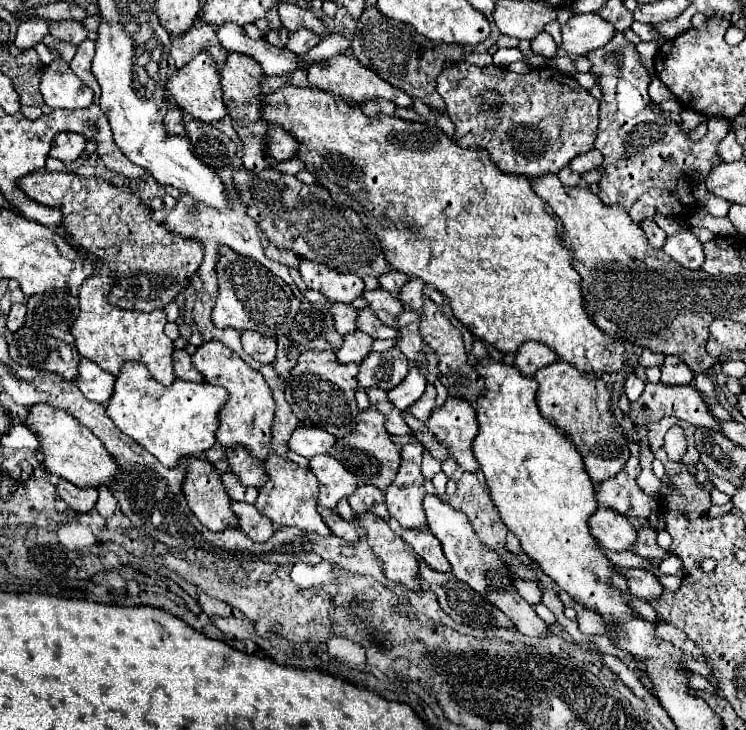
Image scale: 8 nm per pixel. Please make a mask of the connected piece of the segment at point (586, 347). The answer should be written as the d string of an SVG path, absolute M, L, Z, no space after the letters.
M284 86L284 88L276 90L274 94L264 96L262 102L264 102L264 110L262 110L264 120L282 124L284 130L294 134L302 142L302 148L298 150L298 156L300 156L300 160L304 160L306 170L310 170L318 176L318 184L328 188L338 204L352 206L360 214L362 222L366 222L366 226L370 226L370 230L374 230L378 234L378 238L382 242L382 248L386 252L388 264L398 272L402 270L408 276L418 276L424 282L438 288L450 300L456 318L462 320L462 324L474 336L478 336L480 340L486 340L488 344L492 344L500 352L510 352L510 354L518 354L518 346L522 346L524 342L536 340L536 342L552 348L558 354L558 358L576 366L576 370L588 372L588 374L600 374L600 372L610 374L610 372L620 372L620 370L626 368L626 348L624 348L624 344L620 344L618 340L608 338L588 316L586 306L584 306L584 296L582 296L582 290L580 290L580 274L572 266L574 254L572 254L570 248L566 248L562 244L556 218L548 212L544 202L532 190L532 180L530 178L520 176L520 174L504 174L502 170L496 170L492 166L492 160L488 160L486 150L462 148L434 124L406 122L402 118L396 118L396 116L390 118L390 116L384 116L384 114L378 114L378 116L370 118L370 116L364 116L356 106L350 106L350 104L342 102L342 98L336 98L336 96L332 96L328 92L322 92L322 90L316 90L316 88Z

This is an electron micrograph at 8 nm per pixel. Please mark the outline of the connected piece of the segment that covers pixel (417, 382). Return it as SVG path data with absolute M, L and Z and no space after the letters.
M412 366L408 376L394 388L388 392L388 398L390 402L400 408L400 410L406 410L412 402L416 402L424 390L426 390L426 376L422 374L422 368L420 366Z

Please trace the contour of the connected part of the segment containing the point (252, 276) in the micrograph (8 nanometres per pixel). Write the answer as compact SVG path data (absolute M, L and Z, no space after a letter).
M220 246L218 254L220 260L216 264L216 272L220 290L216 306L212 310L212 322L220 328L236 328L238 332L256 330L272 338L278 338L280 334L290 336L290 322L300 308L300 300L292 294L292 288L258 260L240 256L228 246Z

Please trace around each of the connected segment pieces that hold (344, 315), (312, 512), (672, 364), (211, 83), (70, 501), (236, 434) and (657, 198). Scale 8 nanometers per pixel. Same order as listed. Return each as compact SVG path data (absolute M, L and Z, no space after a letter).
M334 302L330 304L330 312L334 314L334 322L336 322L336 330L340 330L340 334L350 334L352 330L356 330L356 320L358 320L358 308L354 308L352 304L346 302Z
M270 456L266 462L266 472L268 472L268 482L258 490L258 500L256 508L266 514L276 526L296 526L306 532L316 532L320 536L328 536L330 528L324 524L320 512L318 512L318 482L316 476L292 460L284 460L280 456Z
M668 356L662 364L662 382L664 384L690 384L694 372L676 356Z
M202 50L192 62L188 62L184 68L180 68L176 74L170 76L168 80L168 98L176 100L176 104L184 110L184 114L189 115L202 122L217 122L228 114L228 108L224 106L222 90L220 90L220 70L210 56L208 50Z
M58 480L58 496L76 512L88 512L94 508L96 500L98 500L98 490L96 488L78 488L72 482L66 480Z
M204 342L196 348L192 356L192 364L202 372L204 380L212 386L224 386L230 392L230 400L220 410L220 430L216 432L216 440L222 448L230 450L232 446L244 446L254 458L262 460L272 450L272 422L276 412L276 402L272 392L258 370L252 370L244 360L240 360L232 350L228 350L222 342Z
M616 32L606 46L590 50L586 58L592 64L592 74L600 76L598 84L602 88L600 124L594 144L604 154L604 174L598 180L598 198L610 206L622 206L636 224L654 220L656 214L682 220L684 208L688 218L698 208L692 194L692 176L700 174L702 182L706 182L712 166L720 164L716 150L720 140L728 134L730 122L724 122L724 118L710 118L706 136L692 142L682 130L682 124L668 118L650 102L650 76L646 66L636 46L620 32Z

